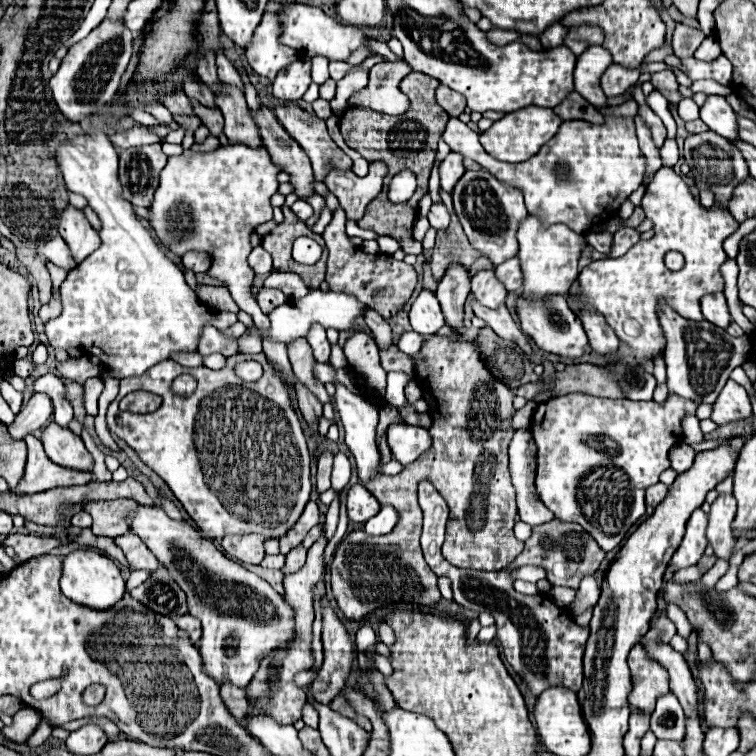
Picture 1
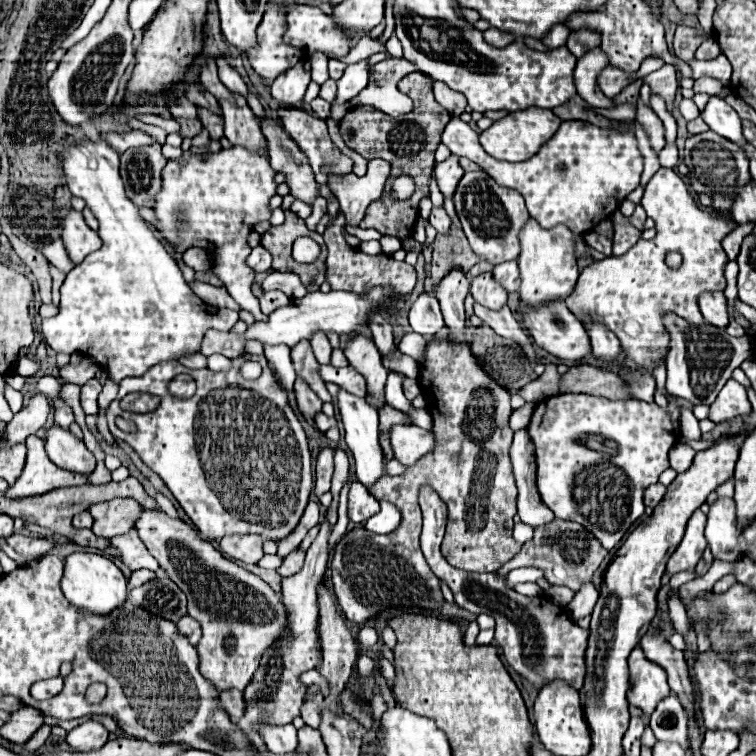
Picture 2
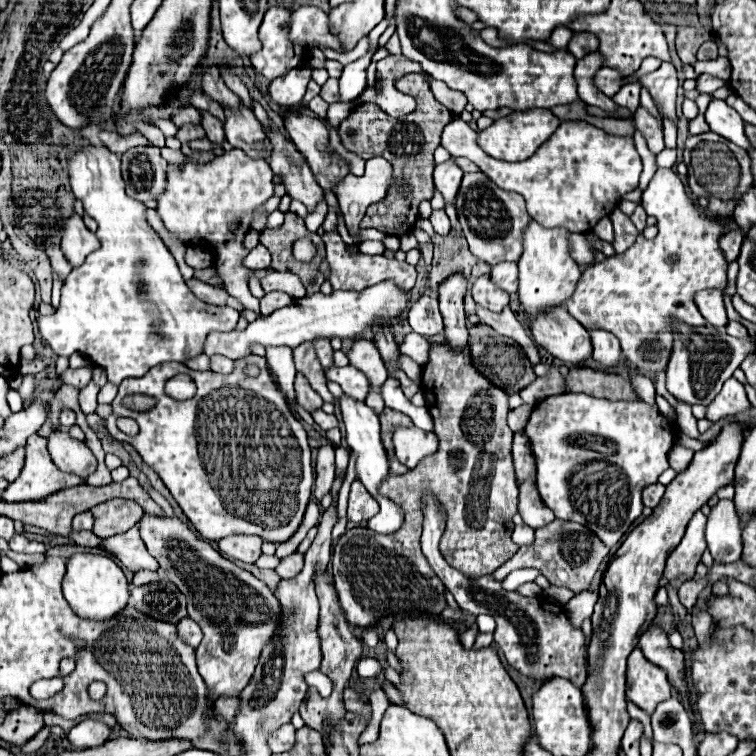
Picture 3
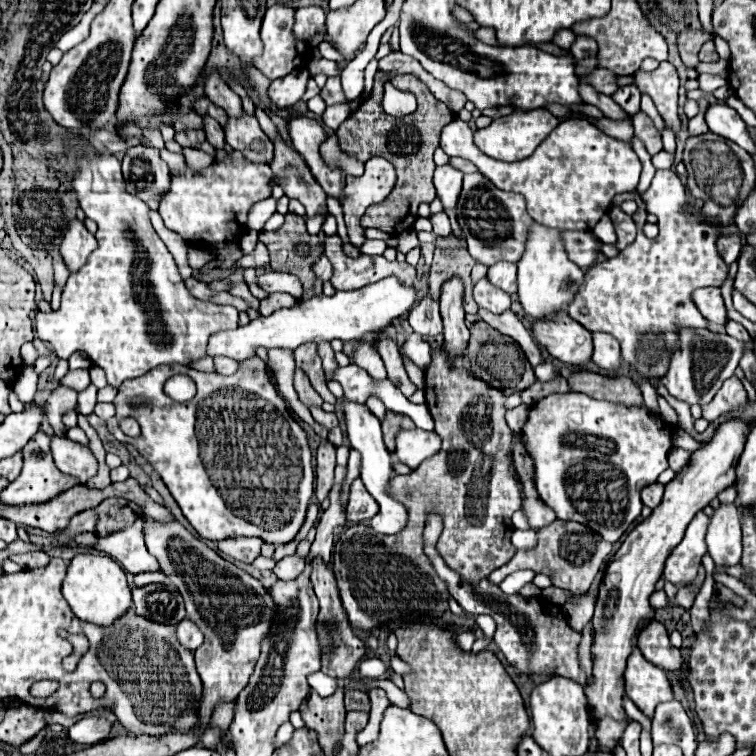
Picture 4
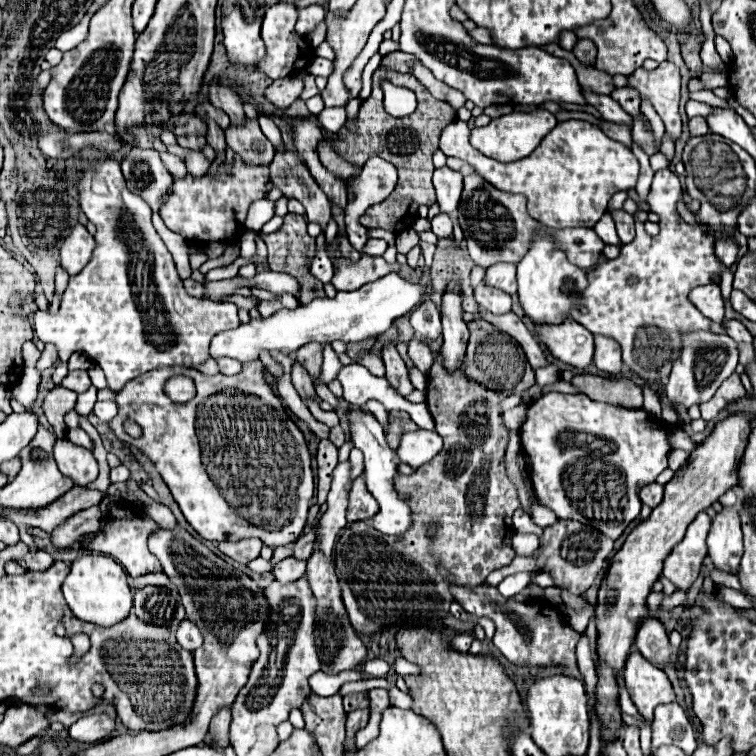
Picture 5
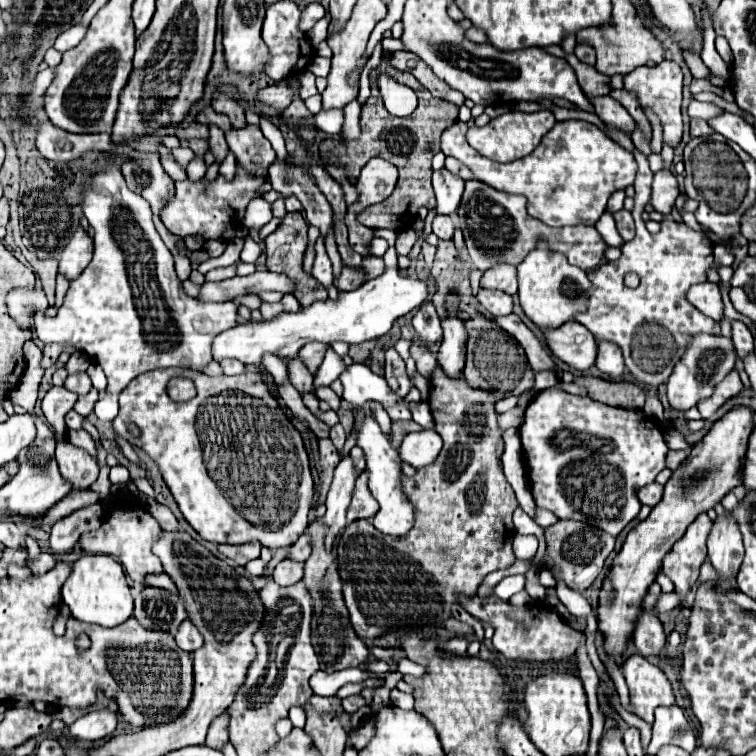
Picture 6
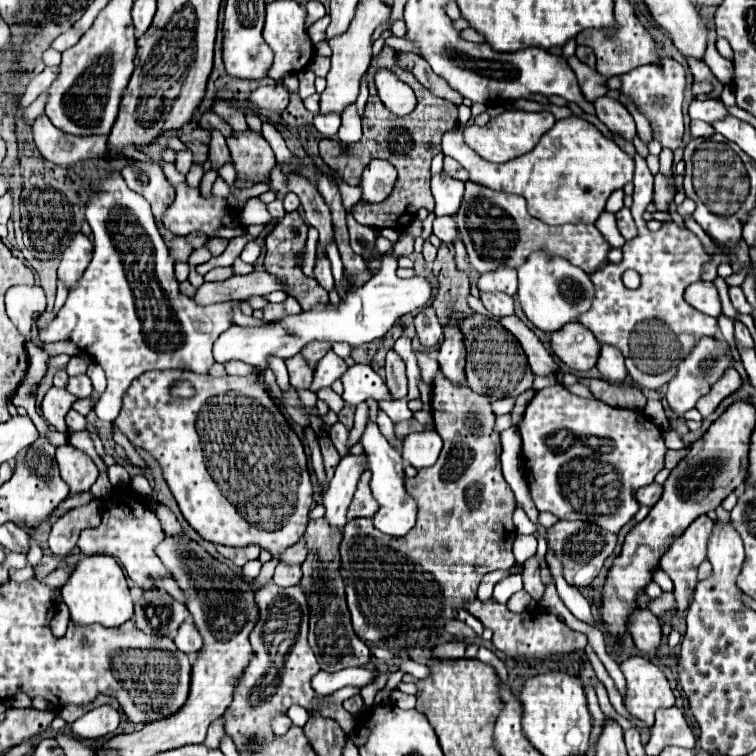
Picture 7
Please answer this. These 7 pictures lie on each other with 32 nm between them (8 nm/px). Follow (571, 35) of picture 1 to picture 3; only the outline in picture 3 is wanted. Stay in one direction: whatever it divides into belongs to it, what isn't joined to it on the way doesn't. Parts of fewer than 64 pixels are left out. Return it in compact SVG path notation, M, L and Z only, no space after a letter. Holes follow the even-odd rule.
M574 32L570 42L568 42L568 50L576 56L582 58L594 50L598 50L598 38L594 34L586 34L586 32Z

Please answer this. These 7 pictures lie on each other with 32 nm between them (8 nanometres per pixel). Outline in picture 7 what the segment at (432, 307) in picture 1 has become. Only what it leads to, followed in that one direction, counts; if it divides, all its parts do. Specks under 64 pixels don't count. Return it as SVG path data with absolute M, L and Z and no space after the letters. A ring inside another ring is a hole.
M424 306L422 312L416 314L414 326L416 326L416 334L424 348L430 348L442 340L442 326L440 326L432 306Z

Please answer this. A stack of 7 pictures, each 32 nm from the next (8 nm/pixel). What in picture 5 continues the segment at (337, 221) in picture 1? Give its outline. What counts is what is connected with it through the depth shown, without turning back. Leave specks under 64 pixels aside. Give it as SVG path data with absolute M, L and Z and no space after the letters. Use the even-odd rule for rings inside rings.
M338 238L332 240L330 246L326 246L328 256L336 258L334 264L334 278L332 284L336 290L358 290L360 286L374 282L390 272L396 272L404 280L414 278L414 270L408 264L388 264L382 256L362 256L358 262L352 262L340 254L340 242Z

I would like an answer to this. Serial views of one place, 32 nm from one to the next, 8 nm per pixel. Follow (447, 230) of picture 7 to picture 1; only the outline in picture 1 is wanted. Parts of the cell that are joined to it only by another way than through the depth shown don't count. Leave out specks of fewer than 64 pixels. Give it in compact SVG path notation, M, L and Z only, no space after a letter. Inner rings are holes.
M438 202L438 204L432 204L432 208L428 212L428 220L430 220L430 226L432 228L446 230L448 224L450 224L450 214L448 214L446 206L442 202Z

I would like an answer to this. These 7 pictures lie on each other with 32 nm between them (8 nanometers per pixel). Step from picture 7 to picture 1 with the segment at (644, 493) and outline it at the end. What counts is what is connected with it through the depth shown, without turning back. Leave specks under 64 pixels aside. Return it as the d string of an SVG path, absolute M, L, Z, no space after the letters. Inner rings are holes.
M658 482L656 486L652 486L652 488L646 490L646 504L648 506L658 506L666 498L666 494L668 494L668 486L662 484L662 482Z

